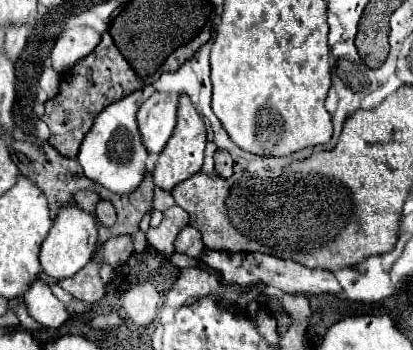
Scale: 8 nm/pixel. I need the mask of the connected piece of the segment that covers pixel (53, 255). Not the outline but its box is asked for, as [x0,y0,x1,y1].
[40,201,98,281]

